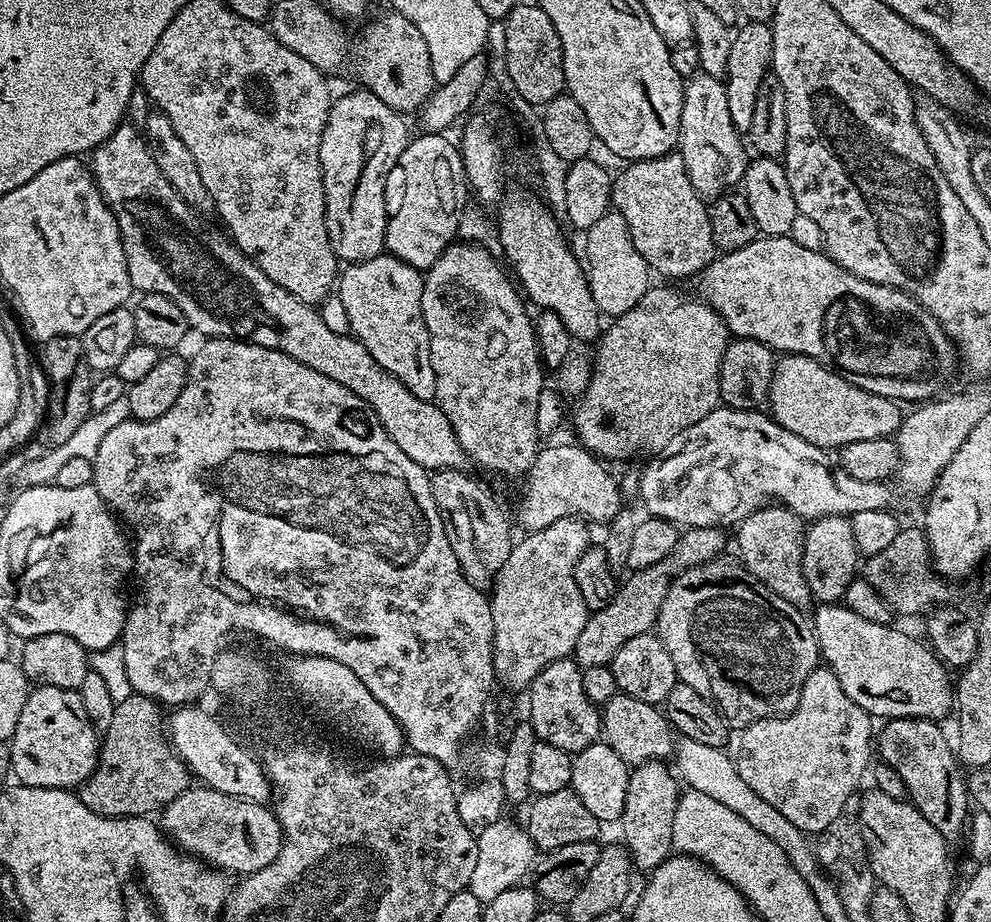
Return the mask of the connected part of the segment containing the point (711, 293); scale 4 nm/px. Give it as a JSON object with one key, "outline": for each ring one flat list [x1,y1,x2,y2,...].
{"outline":[[760,234,757,235,754,242,750,242,750,246,742,246,742,250,717,255,716,259,711,260,700,271,698,283,700,283,700,289,698,289,700,299,706,301,724,319,724,325,727,326,729,333,733,337,742,340,757,340,777,354,814,358,819,364,827,364,833,372,837,372,842,378,846,378,854,386,858,386,870,394,885,396,897,402,905,402,904,400,916,400,912,402,934,400,947,389,944,387,951,382,952,375,956,372,956,364,958,368,956,345,944,332,943,326,913,296,908,296,902,290,891,288,885,284,875,284,873,280,858,278,854,274,850,274,850,270,842,270,842,266,835,264,823,251,808,250,805,246,797,244,789,235,765,236]]}

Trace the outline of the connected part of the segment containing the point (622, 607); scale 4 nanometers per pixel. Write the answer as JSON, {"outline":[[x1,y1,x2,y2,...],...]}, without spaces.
{"outline":[[723,527,717,528,684,528,674,550,662,558,662,562,654,562,654,566,635,569,628,581,621,583,616,592,606,602,606,606,595,609,589,615,586,626,582,626,582,634,578,634,574,659,581,669,590,666,611,665,614,654,630,642,630,638,647,636,656,627,656,616,660,613,662,598,666,598,666,590,677,576,682,575,699,564,708,564,721,555,724,548]]}

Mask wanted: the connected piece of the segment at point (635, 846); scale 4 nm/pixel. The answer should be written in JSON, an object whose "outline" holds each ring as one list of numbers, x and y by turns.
{"outline":[[647,760,644,764,635,765,628,774,626,806,620,815,618,827,624,831,622,843,632,857,633,865,639,871,641,868,644,874,651,873,653,868,658,867,674,852,674,810,678,810,682,788,673,769,668,769,668,766,663,760]]}

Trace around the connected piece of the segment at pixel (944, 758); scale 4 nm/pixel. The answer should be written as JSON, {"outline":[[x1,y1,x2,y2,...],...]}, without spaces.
{"outline":[[898,718,897,720,888,720,885,728,878,732,878,756,883,763,888,764,894,770,898,770,898,775,902,782,906,782,908,791,908,800,942,834,944,839,949,842,955,842,960,836,960,831,965,831,966,825,970,820,970,797,966,787,965,777,960,776,962,771,958,763,957,753,948,745,948,740,944,737,944,732,940,729,941,725,934,720,923,720,922,718]]}

